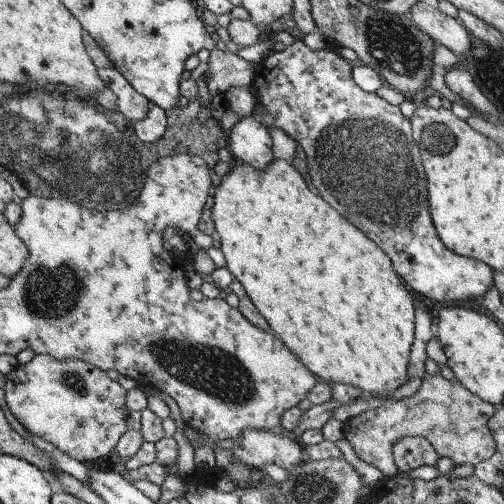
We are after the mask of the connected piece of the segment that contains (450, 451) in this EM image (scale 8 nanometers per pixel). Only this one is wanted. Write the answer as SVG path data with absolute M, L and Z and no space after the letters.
M426 372L420 388L411 396L392 403L390 407L377 407L366 410L344 422L343 434L352 445L354 452L368 464L378 468L384 477L397 474L397 466L393 456L393 446L404 437L424 437L436 449L440 458L447 456L456 465L473 464L497 457L497 446L488 428L489 418L496 412L496 406L482 400L465 388L456 378L448 380L440 372L431 375Z

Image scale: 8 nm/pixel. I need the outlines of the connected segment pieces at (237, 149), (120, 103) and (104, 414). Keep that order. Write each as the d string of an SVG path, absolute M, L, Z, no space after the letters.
M254 115L242 117L227 134L228 150L235 156L236 162L248 163L260 170L274 160L273 140L269 130Z
M98 69L98 76L116 95L116 107L129 121L142 120L149 109L149 100L132 88L116 69Z
M36 354L26 364L16 366L5 373L5 399L12 414L22 423L24 428L36 436L40 436L68 456L87 465L98 465L108 456L120 437L127 431L127 391L116 380L108 377L108 373L80 359L57 359L49 354Z

